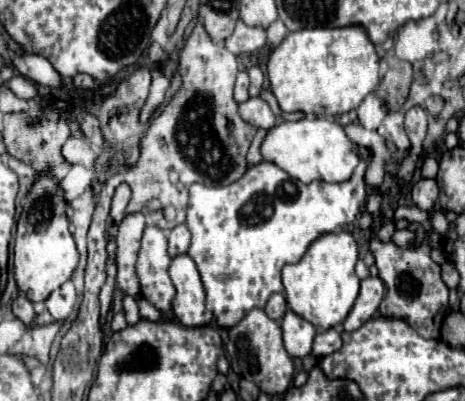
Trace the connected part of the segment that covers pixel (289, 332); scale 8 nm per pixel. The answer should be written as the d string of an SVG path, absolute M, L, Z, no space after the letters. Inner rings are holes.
M288 309L282 319L282 335L284 347L292 357L306 357L312 351L316 327Z

